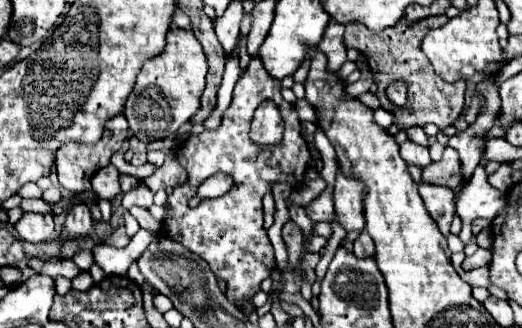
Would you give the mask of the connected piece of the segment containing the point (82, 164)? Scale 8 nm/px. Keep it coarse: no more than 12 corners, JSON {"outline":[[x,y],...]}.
{"outline":[[123,115],[93,145],[73,141],[57,151],[59,185],[91,191],[93,173],[129,137]]}

